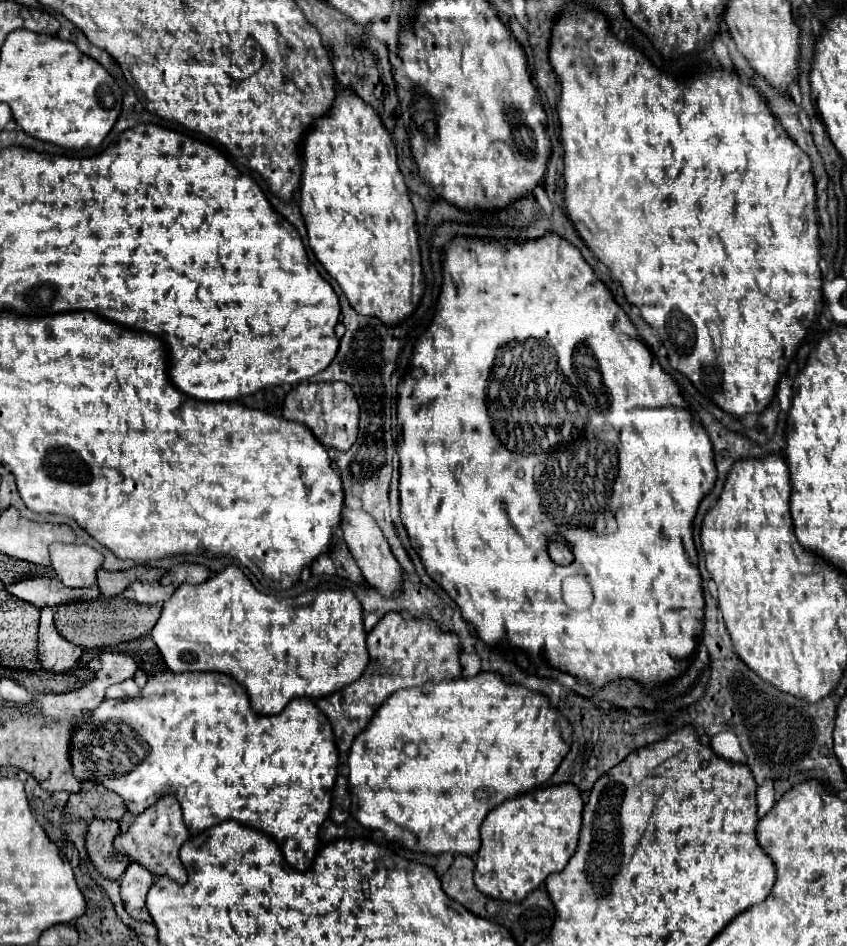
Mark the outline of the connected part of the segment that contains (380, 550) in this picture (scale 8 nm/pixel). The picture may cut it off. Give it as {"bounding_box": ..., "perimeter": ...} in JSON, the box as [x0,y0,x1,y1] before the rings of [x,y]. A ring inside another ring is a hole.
{"bounding_box":[340,505,402,597],"perimeter":[[[344,505],[340,529],[342,529],[342,537],[344,537],[350,553],[354,555],[364,579],[370,585],[374,585],[382,595],[396,597],[400,591],[400,583],[402,583],[402,579],[400,579],[402,567],[394,559],[394,555],[386,543],[386,537],[382,535],[382,529],[374,523],[374,519],[370,519],[370,515],[366,515],[364,509],[350,509]]]}

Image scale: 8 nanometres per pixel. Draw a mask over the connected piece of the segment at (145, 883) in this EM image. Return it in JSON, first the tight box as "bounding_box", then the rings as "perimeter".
{"bounding_box":[120,863,154,921],"perimeter":[[[130,863],[120,885],[122,885],[122,901],[126,905],[126,911],[138,919],[138,921],[152,921],[150,913],[146,911],[146,893],[154,881],[154,875],[150,871],[142,871],[138,863]]]}

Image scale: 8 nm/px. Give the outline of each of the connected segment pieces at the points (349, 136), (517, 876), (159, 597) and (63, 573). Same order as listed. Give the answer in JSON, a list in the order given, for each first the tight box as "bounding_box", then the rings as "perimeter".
[{"bounding_box":[300,87,424,325],"perimeter":[[[336,87],[332,111],[316,119],[304,137],[300,213],[308,229],[312,251],[358,313],[378,317],[386,325],[396,325],[412,315],[424,293],[414,209],[396,163],[396,149],[388,129],[382,129],[376,111],[352,89]]]},{"bounding_box":[474,783,584,901],"perimeter":[[[570,783],[532,789],[526,795],[500,803],[496,809],[492,809],[488,813],[488,817],[484,819],[482,829],[480,829],[482,845],[476,853],[476,873],[474,873],[476,887],[492,899],[522,901],[532,889],[540,887],[550,873],[562,871],[566,867],[568,859],[574,855],[574,851],[578,847],[578,837],[580,837],[580,829],[582,829],[582,811],[584,811],[582,795],[580,795],[578,787],[574,787]]]},{"bounding_box":[124,581,174,605],"perimeter":[[[137,581],[124,591],[124,596],[142,605],[163,605],[164,601],[172,593],[174,593],[172,585],[160,585],[159,582],[142,583]]]},{"bounding_box":[50,545,104,587],"perimeter":[[[50,545],[52,567],[66,587],[92,587],[96,585],[96,571],[102,567],[104,555],[88,545]]]}]

